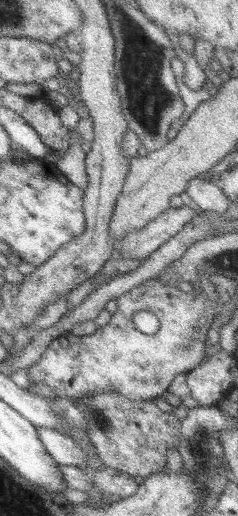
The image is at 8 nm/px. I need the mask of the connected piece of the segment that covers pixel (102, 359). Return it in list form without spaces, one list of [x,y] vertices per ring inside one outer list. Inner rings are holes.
[[[146,280],[143,284],[133,287],[117,299],[117,309],[111,315],[106,326],[99,326],[93,334],[86,337],[74,337],[66,334],[48,344],[41,360],[31,365],[27,370],[30,383],[42,382],[59,400],[70,400],[72,403],[80,398],[94,393],[118,393],[132,401],[152,400],[162,397],[179,373],[184,373],[196,367],[206,352],[207,331],[212,315],[219,313],[216,302],[208,298],[208,294],[198,286],[192,292],[184,292],[173,285],[166,285],[160,280]],[[137,311],[149,311],[158,317],[160,328],[154,335],[144,335],[136,330],[132,315]]]

